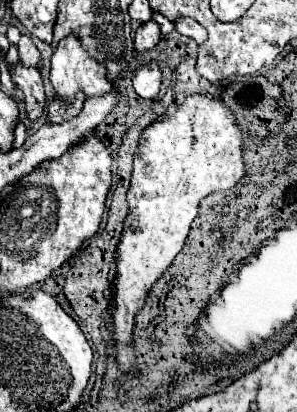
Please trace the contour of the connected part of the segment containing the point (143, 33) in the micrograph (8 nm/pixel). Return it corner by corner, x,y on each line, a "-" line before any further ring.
149,20
145,24
141,24
135,32
135,48
137,52
145,52
149,48
155,48
159,42
159,26
155,24
155,20

